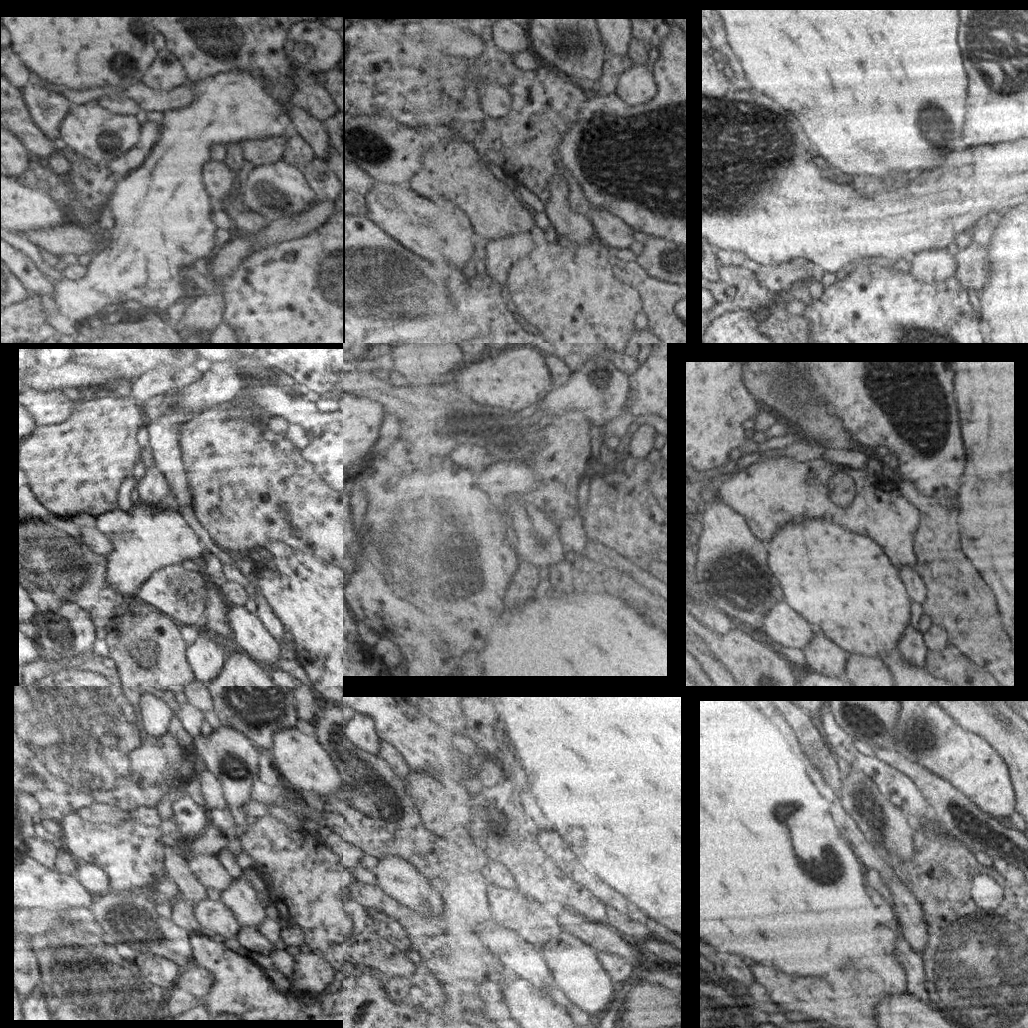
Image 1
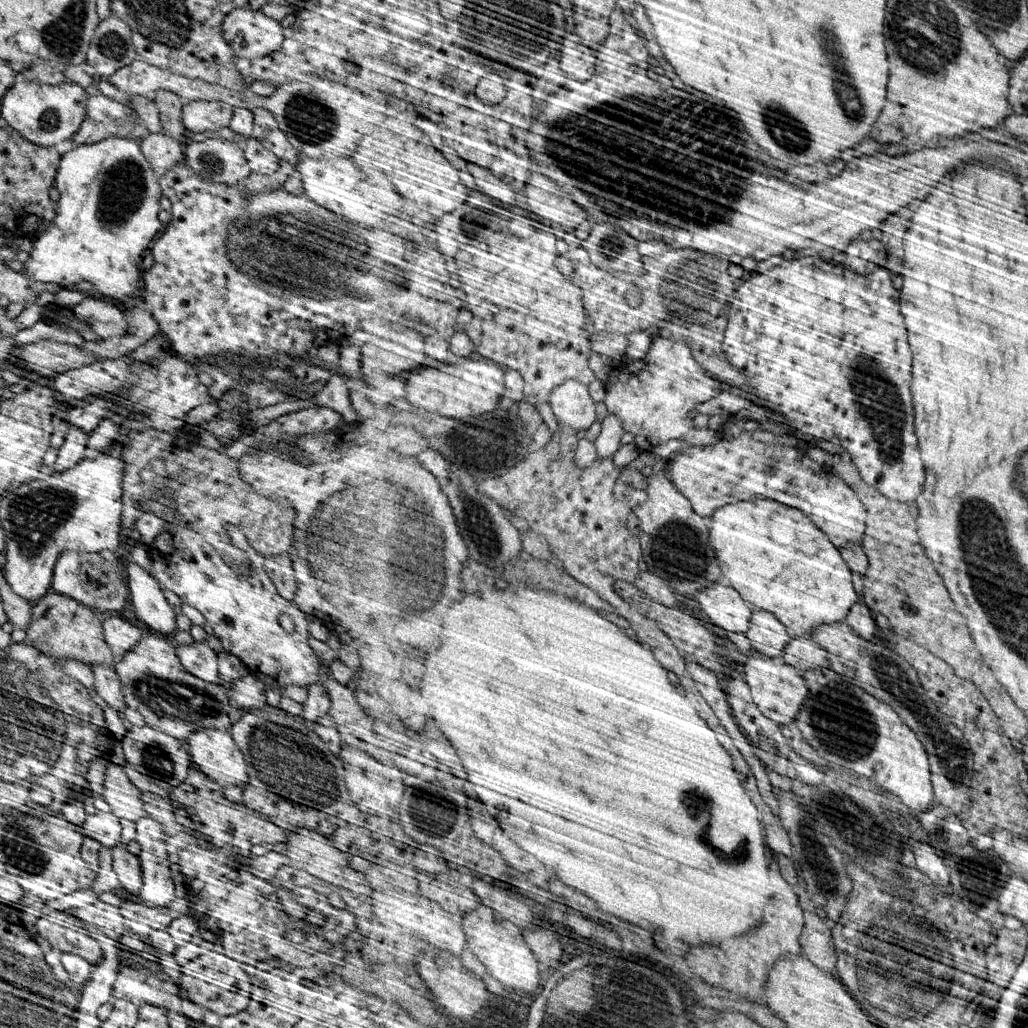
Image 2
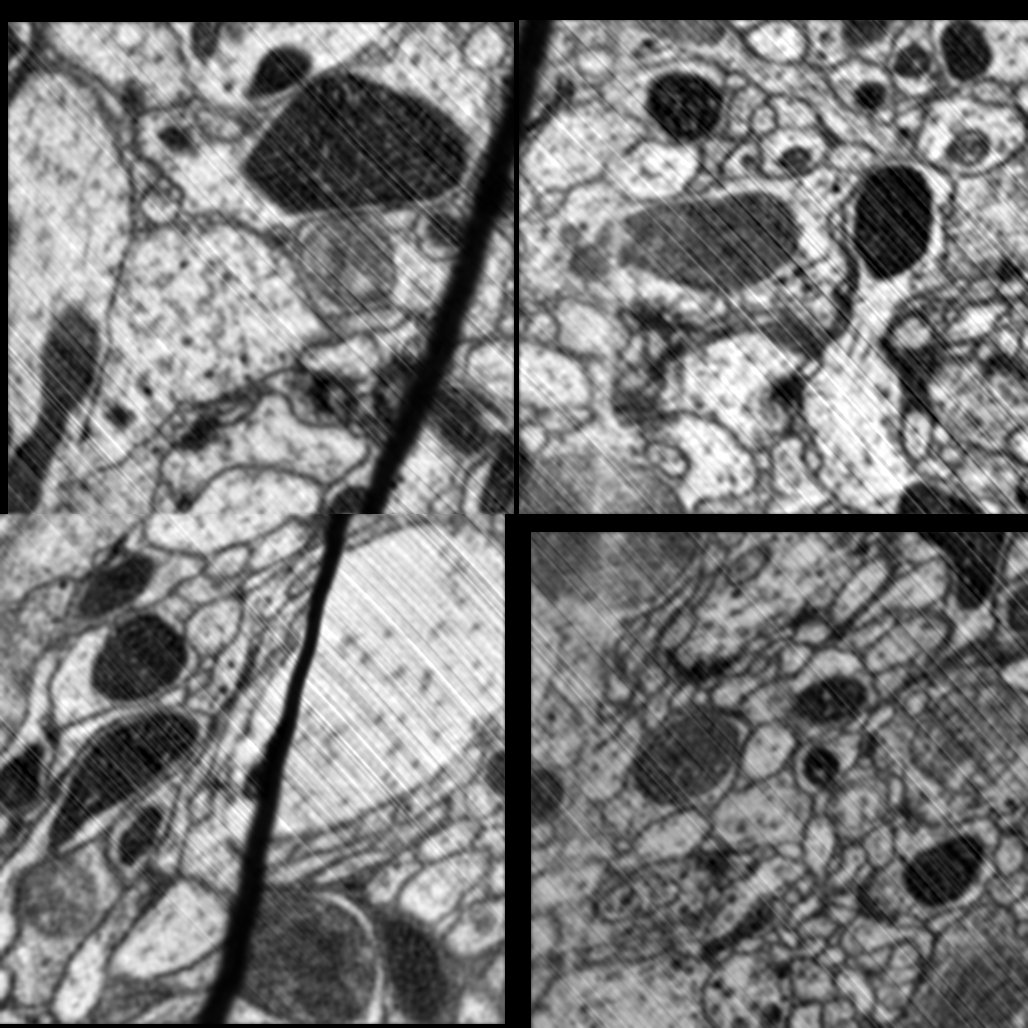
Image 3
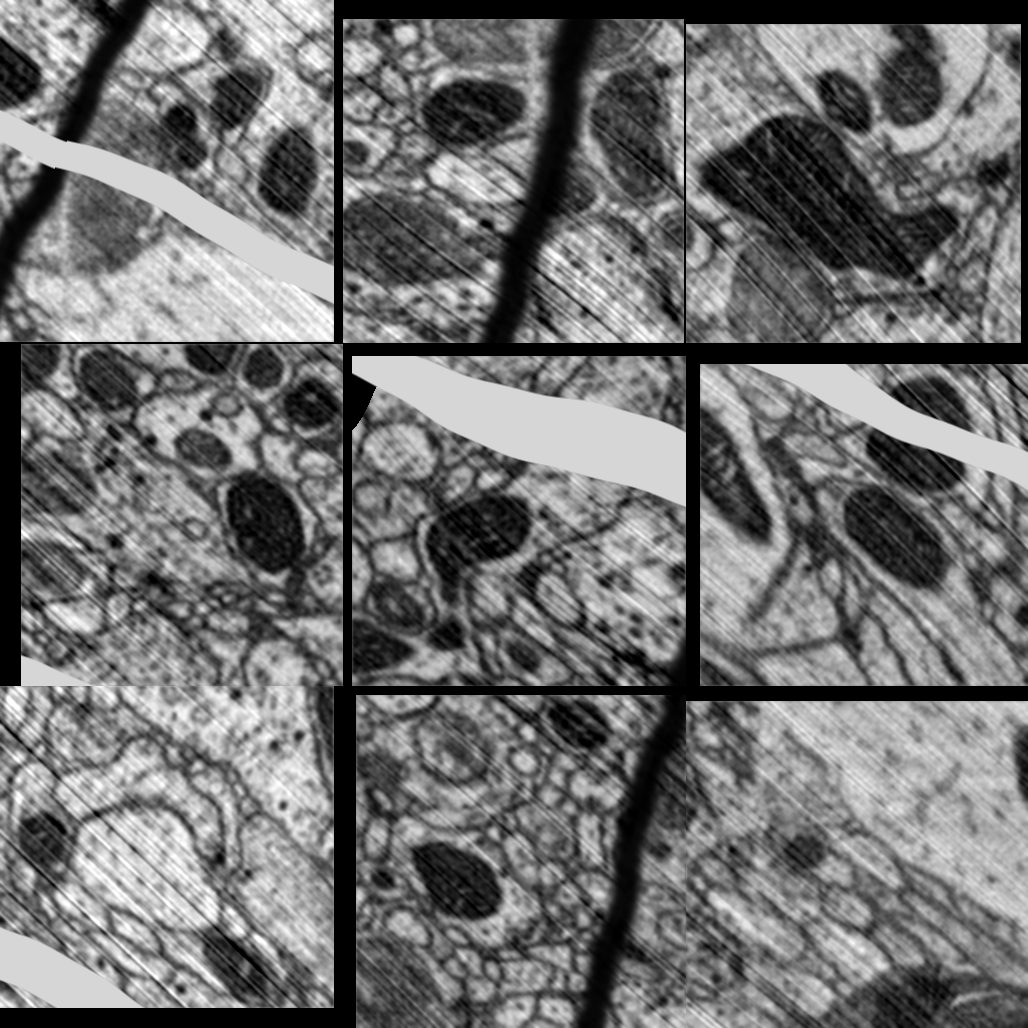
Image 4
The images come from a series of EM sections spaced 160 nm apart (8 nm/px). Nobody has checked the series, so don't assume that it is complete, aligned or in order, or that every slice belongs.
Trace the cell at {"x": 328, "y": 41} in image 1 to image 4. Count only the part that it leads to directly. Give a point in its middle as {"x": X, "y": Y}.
{"x": 355, "y": 57}

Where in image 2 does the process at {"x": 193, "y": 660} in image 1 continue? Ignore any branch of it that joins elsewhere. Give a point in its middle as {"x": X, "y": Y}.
{"x": 120, "y": 635}

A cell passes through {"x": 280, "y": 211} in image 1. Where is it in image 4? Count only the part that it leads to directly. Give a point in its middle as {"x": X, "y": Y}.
{"x": 357, "y": 148}

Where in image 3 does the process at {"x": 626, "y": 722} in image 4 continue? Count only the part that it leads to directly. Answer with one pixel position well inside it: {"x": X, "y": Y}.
{"x": 833, "y": 689}

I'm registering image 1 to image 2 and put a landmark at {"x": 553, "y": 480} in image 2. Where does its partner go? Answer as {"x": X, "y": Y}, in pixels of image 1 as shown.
{"x": 597, "y": 464}

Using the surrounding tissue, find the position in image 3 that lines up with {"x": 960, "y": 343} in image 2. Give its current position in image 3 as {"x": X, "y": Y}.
{"x": 63, "y": 295}

